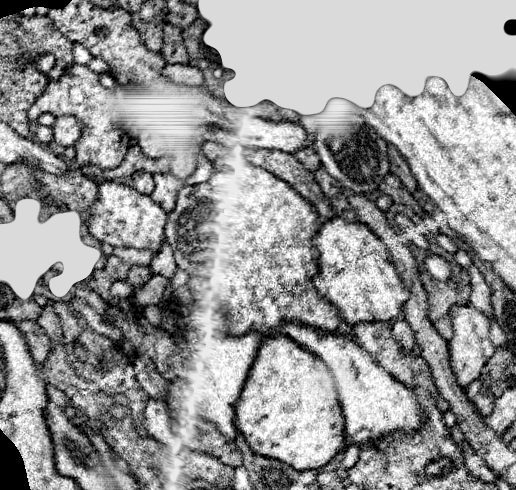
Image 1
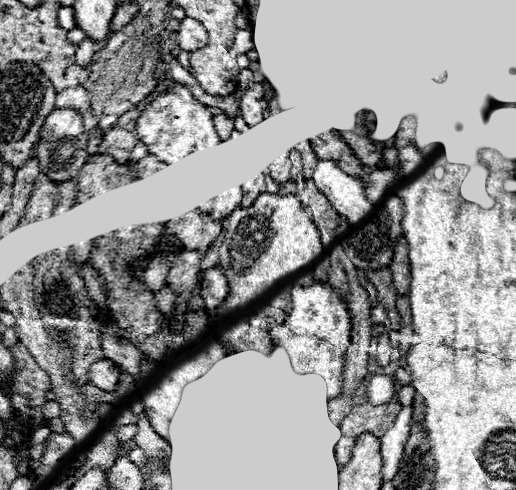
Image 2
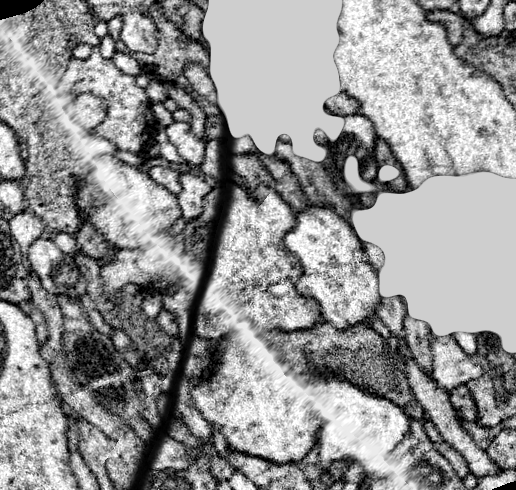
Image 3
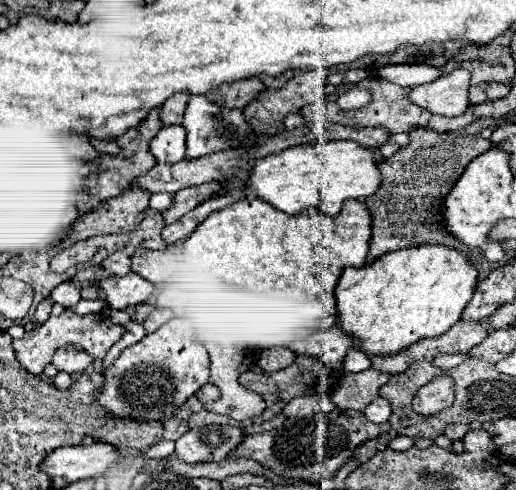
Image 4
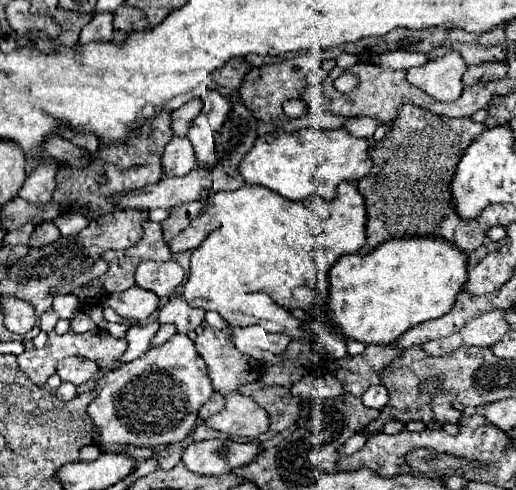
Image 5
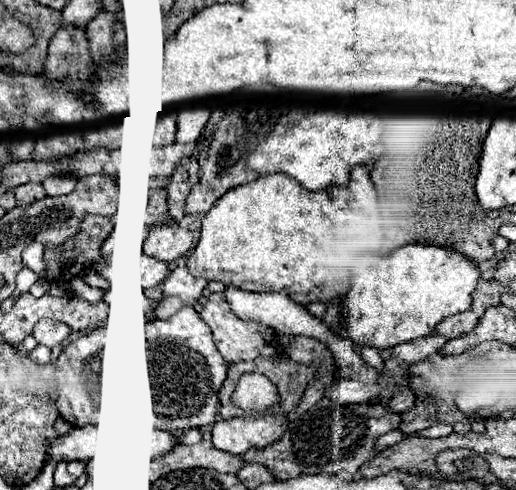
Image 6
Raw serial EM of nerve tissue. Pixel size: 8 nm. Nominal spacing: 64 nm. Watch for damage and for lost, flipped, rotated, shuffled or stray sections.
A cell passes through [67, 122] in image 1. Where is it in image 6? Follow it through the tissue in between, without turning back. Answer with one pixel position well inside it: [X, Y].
[51, 334]

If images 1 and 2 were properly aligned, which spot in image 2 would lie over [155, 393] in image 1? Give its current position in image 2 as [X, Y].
[117, 353]

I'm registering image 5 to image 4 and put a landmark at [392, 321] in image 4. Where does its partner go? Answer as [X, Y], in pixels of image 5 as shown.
[388, 305]

